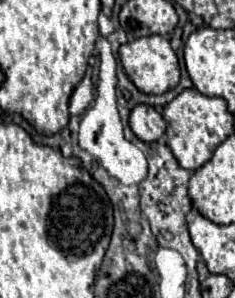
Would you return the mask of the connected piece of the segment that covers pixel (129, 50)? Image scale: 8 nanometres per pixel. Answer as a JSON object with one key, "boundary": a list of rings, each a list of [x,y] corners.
{"boundary":[[[149,36],[149,38],[137,38],[133,42],[127,42],[119,48],[119,58],[131,82],[145,94],[165,94],[167,90],[173,90],[179,84],[177,54],[173,52],[169,40],[163,36]]]}

